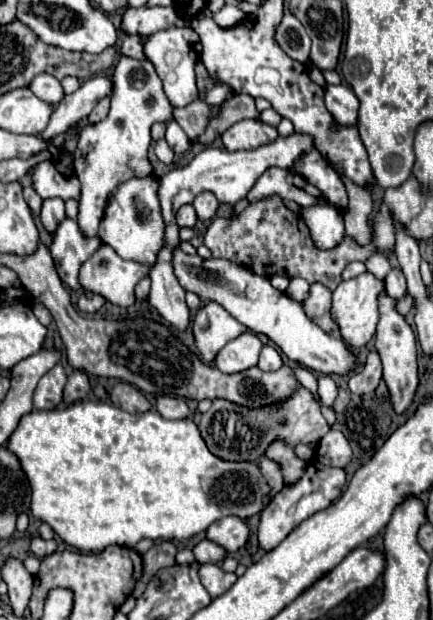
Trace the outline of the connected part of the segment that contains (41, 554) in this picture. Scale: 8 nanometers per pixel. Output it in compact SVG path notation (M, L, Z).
M34 537L32 543L30 543L30 551L32 551L38 559L44 559L46 555L52 555L52 553L56 551L56 547L58 547L58 543L56 543L54 539L44 541L42 537Z

